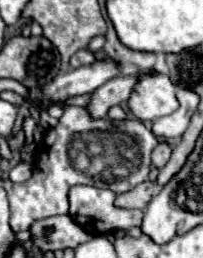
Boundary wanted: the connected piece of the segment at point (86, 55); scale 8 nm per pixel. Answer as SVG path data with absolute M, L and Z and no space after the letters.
M80 49L78 53L74 53L74 57L70 59L72 67L82 67L82 65L92 65L94 63L94 55L86 49Z

